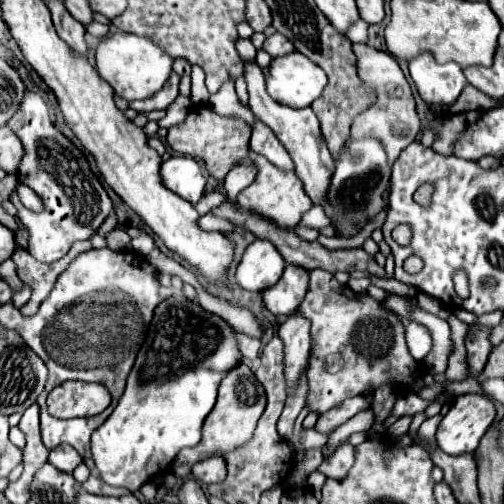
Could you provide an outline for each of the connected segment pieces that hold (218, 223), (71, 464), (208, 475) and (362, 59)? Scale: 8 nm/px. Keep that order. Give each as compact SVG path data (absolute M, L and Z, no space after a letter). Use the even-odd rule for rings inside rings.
M204 214L204 216L200 216L198 226L200 226L202 230L216 230L216 232L228 232L228 230L232 230L232 224L230 224L228 220L222 220L222 218L214 216L214 214Z
M60 444L58 448L54 448L54 450L50 452L48 462L50 462L54 468L72 474L72 470L82 462L82 456L80 456L72 446Z
M214 456L214 458L206 458L198 464L192 466L192 476L202 482L202 484L218 484L224 482L226 478L226 464L222 456Z
M354 44L354 54L356 54L356 68L358 68L358 76L362 80L364 86L374 90L374 104L370 104L366 110L362 110L350 128L350 138L352 140L362 140L362 138L376 138L388 156L388 164L392 166L394 160L400 156L400 152L412 144L420 132L420 118L416 114L416 104L414 104L414 96L410 90L410 84L404 76L404 72L400 70L396 58L388 52L370 48L366 44Z

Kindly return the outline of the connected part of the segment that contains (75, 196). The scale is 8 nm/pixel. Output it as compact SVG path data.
M26 92L20 110L8 122L10 130L20 138L24 156L18 164L18 182L32 188L40 200L42 210L26 210L18 194L12 194L12 204L18 210L20 224L30 232L28 252L40 262L56 262L62 258L76 240L88 240L112 212L112 200L88 166L86 156L50 122L48 106L36 92Z

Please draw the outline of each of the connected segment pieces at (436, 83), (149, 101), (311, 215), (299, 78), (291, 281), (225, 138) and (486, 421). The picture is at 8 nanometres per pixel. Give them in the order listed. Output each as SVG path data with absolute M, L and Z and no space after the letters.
M420 54L410 62L410 76L426 104L452 106L462 92L462 68L456 62L438 64L432 54Z
M172 72L168 82L162 86L162 90L158 90L158 94L154 94L152 98L146 98L146 100L130 102L130 108L134 108L136 112L166 110L176 100L176 96L178 96L178 84L180 84L180 76L176 72Z
M312 206L300 220L300 224L310 226L310 228L324 228L330 226L330 218L324 214L324 210L320 206Z
M292 52L272 58L266 72L268 94L286 106L306 108L324 90L326 74L304 54Z
M288 264L282 278L262 292L264 306L274 316L288 316L298 310L302 298L308 290L308 272L300 266Z
M194 106L186 118L184 124L172 126L166 136L170 148L184 156L200 156L206 164L206 170L210 176L222 180L234 166L236 160L246 158L248 154L248 142L250 142L250 126L236 118L224 118L218 116L212 108L200 108Z
M480 394L458 396L438 426L438 448L452 456L474 452L494 418L496 406L490 398Z

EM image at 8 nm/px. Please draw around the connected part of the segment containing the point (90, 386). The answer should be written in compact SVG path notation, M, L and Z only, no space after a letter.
M64 382L48 394L48 410L56 418L94 416L110 404L110 392L98 383Z

